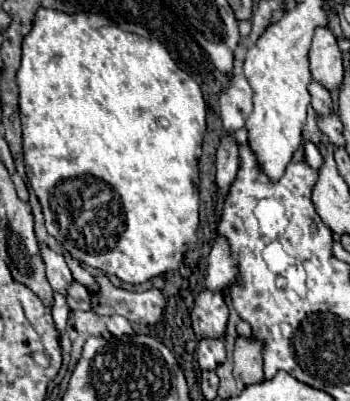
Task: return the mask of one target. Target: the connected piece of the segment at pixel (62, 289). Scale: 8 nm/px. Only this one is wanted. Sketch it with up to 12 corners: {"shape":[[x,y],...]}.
{"shape":[[41,248],[49,284],[67,296],[73,276],[65,258]]}

